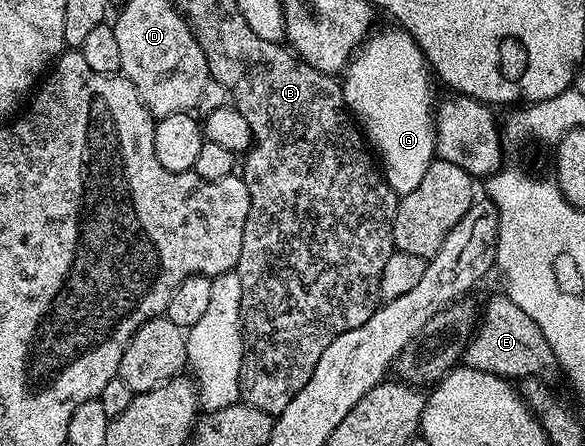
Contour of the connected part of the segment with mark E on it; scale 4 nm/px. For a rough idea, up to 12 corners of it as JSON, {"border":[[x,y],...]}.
{"border":[[502,292],[464,347],[473,370],[507,380],[559,369],[544,332]]}

